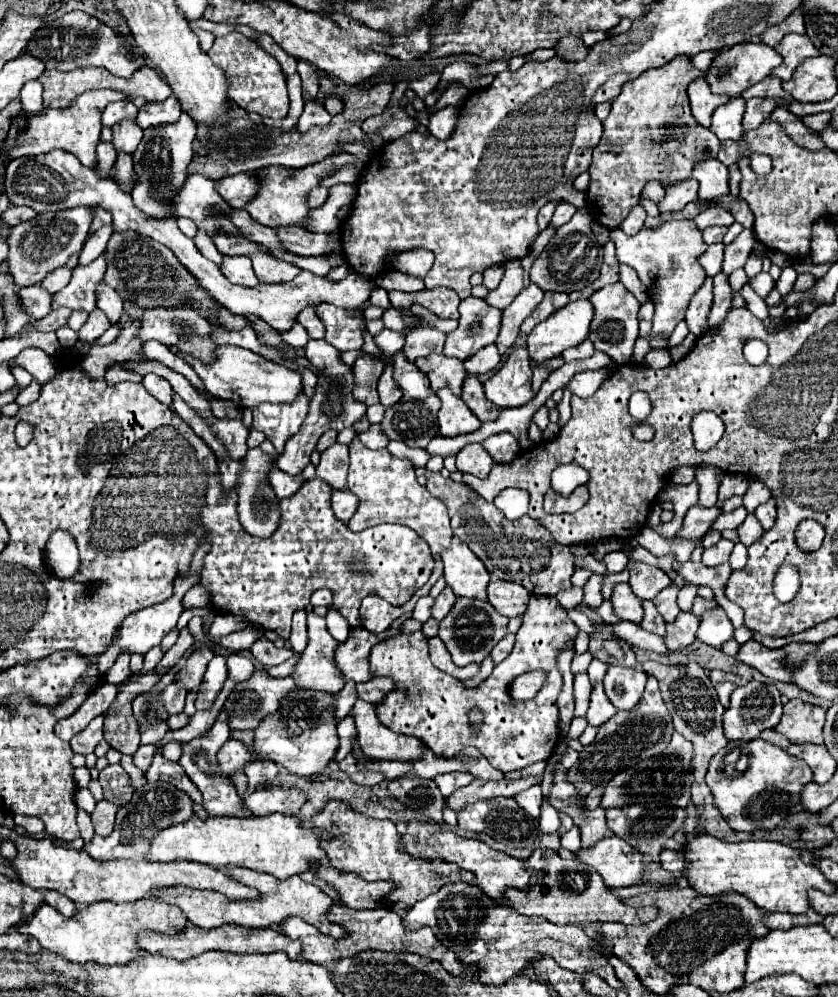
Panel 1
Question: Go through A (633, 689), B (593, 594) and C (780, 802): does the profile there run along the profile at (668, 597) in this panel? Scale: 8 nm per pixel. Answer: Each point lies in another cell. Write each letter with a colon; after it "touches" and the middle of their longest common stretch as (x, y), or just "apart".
A: apart
B: apart
C: apart

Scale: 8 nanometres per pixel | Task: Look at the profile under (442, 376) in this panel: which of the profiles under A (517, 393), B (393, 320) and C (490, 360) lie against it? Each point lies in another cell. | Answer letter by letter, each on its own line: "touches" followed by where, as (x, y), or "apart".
A: apart
B: apart
C: touches (464, 366)

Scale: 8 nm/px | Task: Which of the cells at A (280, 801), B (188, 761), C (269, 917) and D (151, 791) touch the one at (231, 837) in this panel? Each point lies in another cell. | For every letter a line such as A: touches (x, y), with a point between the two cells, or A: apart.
A: touches (274, 812)
B: touches (230, 817)
C: touches (263, 871)
D: touches (163, 830)

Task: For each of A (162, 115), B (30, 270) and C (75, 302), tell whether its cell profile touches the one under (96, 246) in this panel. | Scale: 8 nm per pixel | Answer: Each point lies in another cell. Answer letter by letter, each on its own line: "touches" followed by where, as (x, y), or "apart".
A: apart
B: touches (83, 244)
C: touches (92, 261)

